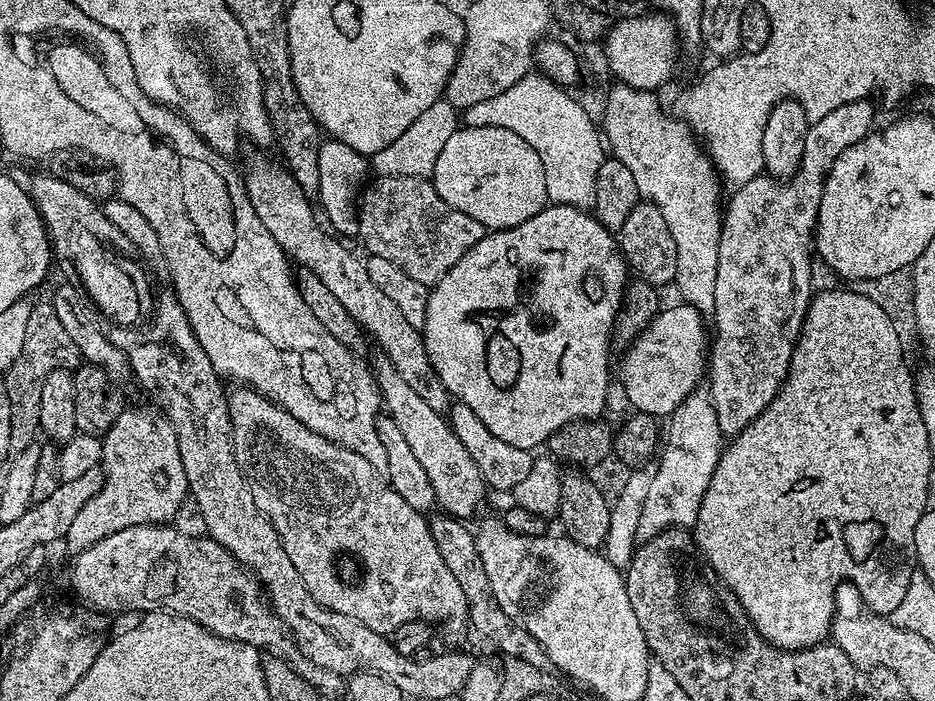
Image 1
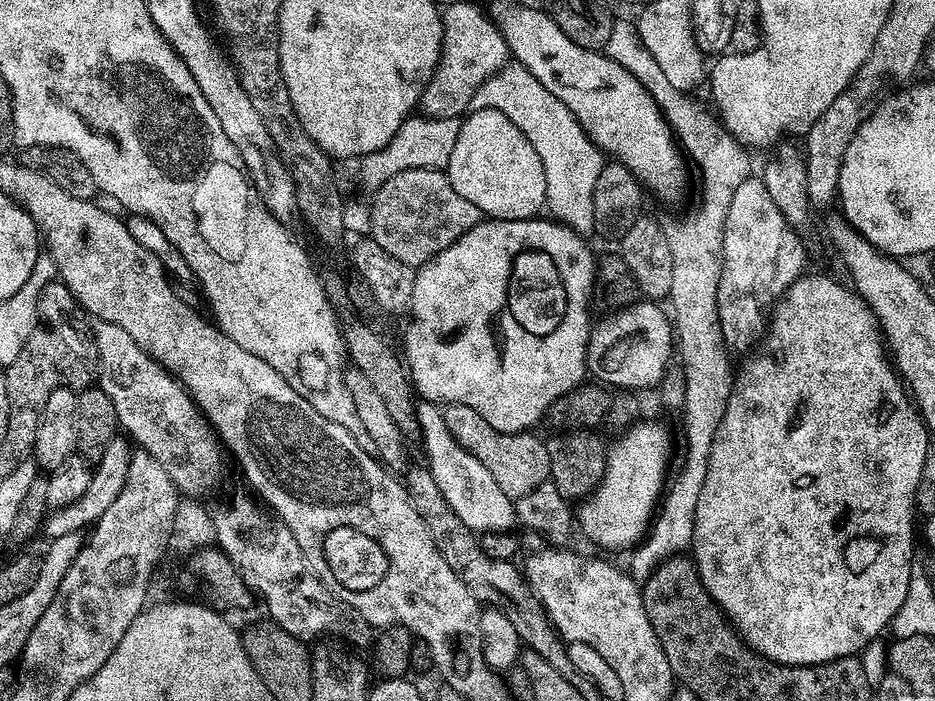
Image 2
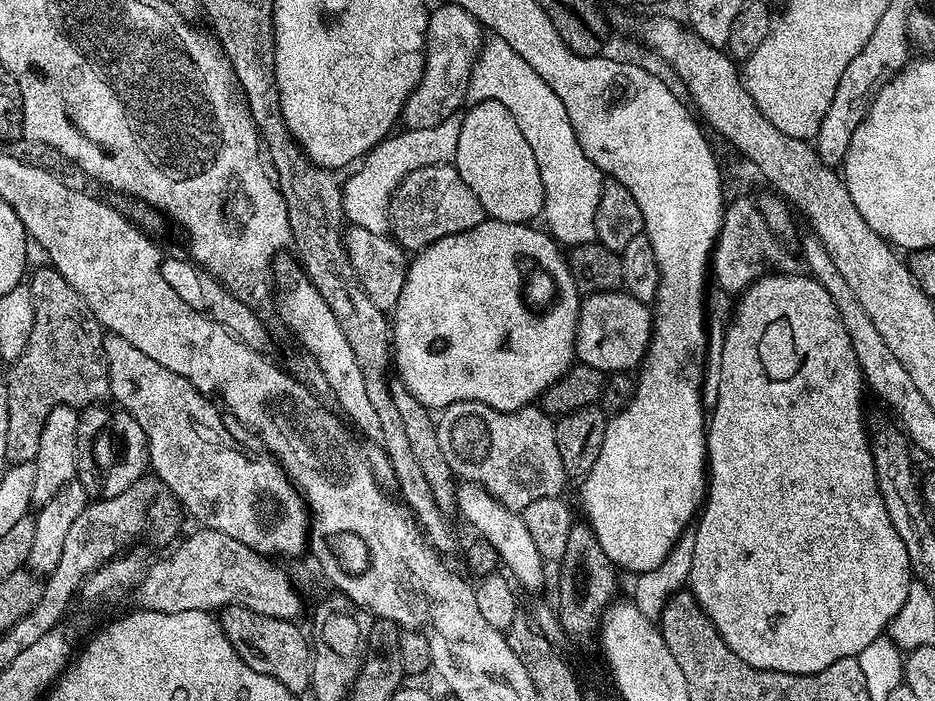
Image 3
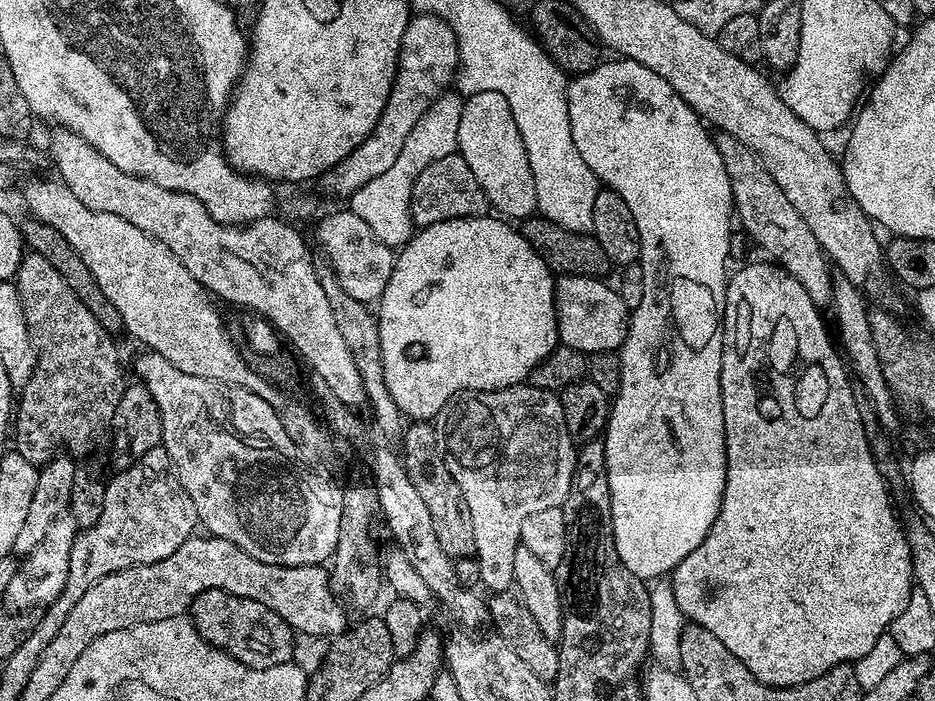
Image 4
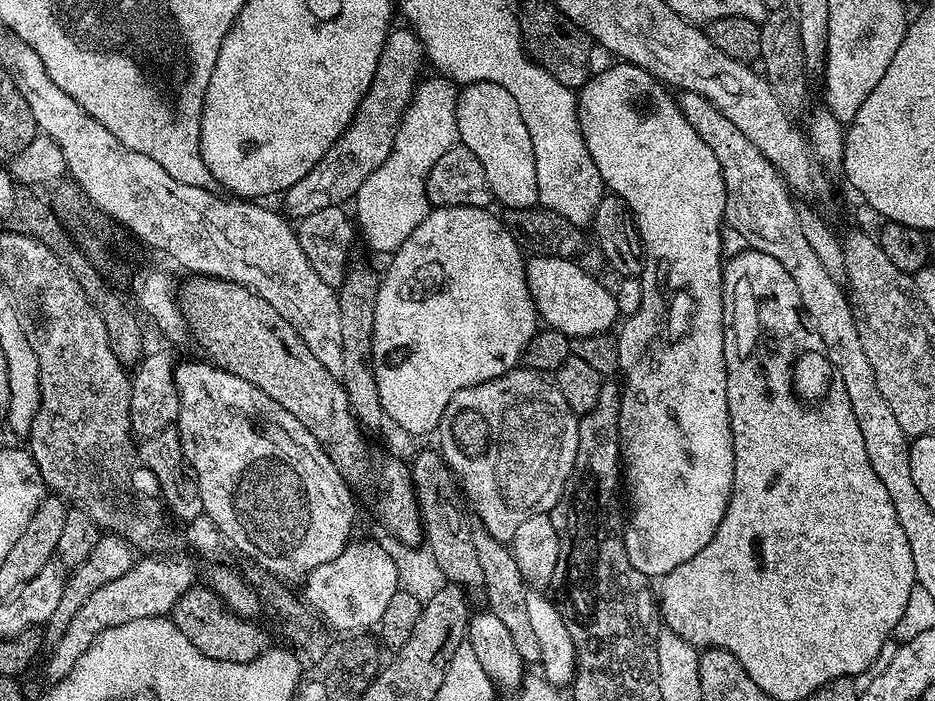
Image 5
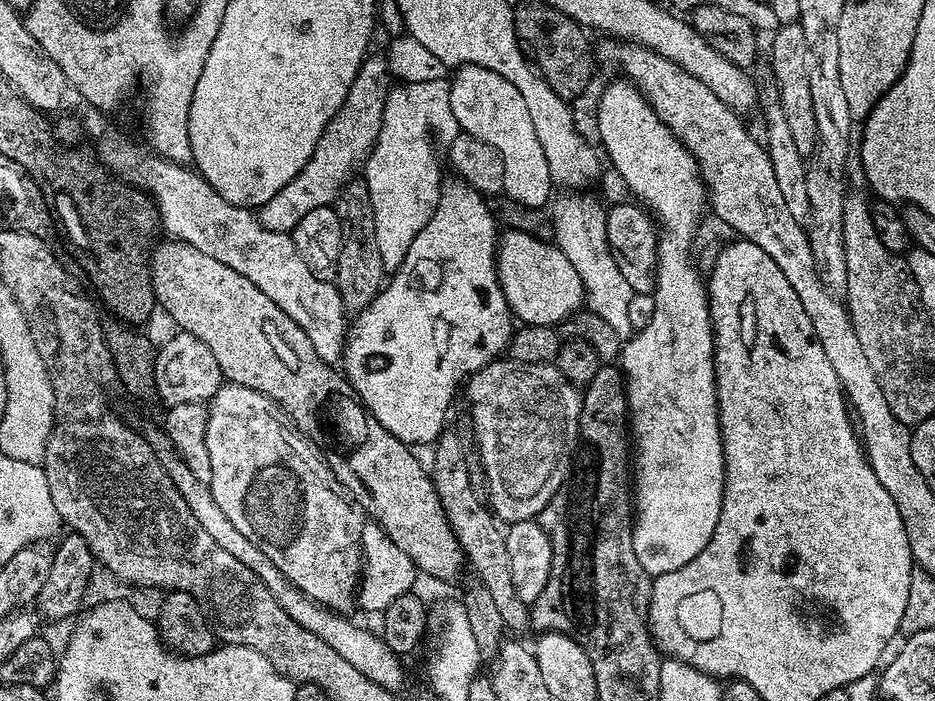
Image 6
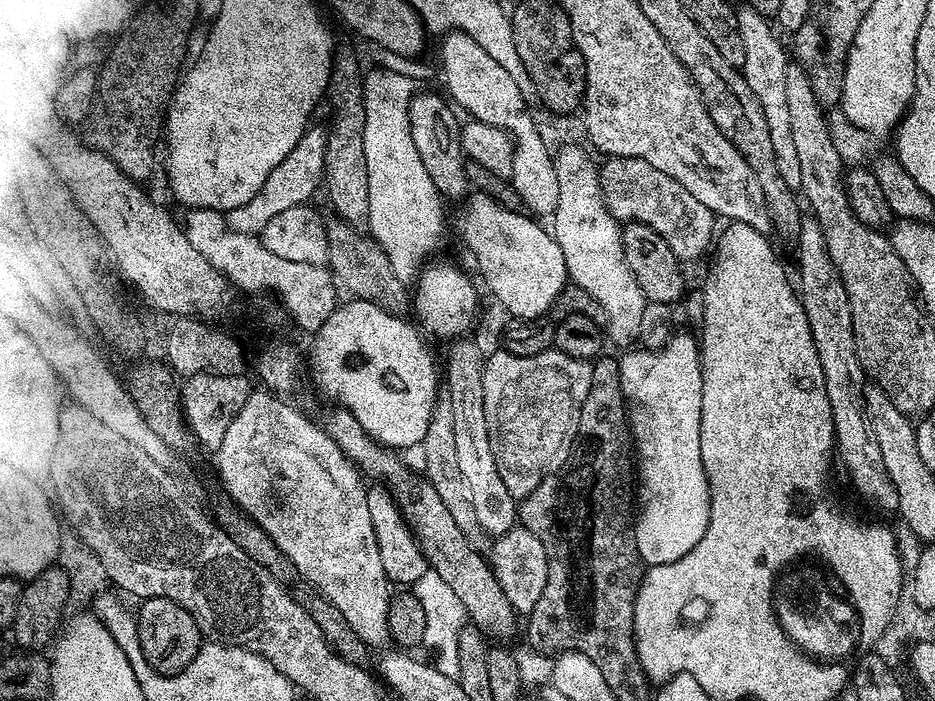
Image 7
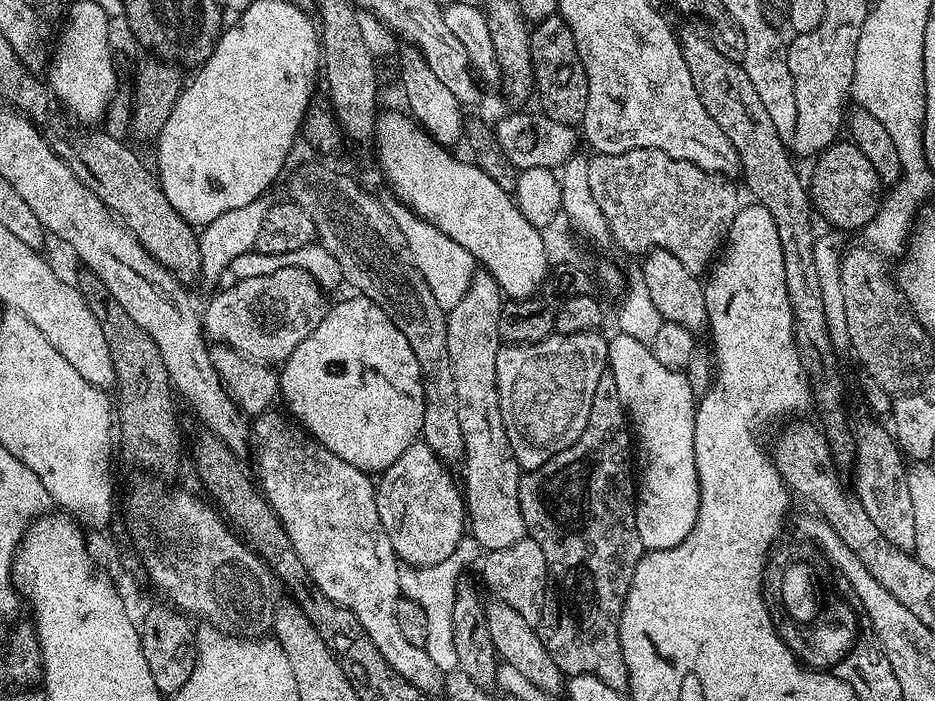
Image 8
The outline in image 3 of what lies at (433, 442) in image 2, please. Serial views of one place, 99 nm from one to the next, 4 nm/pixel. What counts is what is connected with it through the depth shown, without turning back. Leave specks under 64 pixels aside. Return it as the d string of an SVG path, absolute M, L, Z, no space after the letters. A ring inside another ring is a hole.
M460 482L456 485L456 507L459 514L465 516L477 528L479 539L490 542L500 555L500 563L506 569L507 575L514 578L515 583L524 588L540 588L544 584L544 567L546 561L538 554L538 546L534 546L534 538L530 538L530 530L526 530L523 515L513 509L502 506L480 484Z

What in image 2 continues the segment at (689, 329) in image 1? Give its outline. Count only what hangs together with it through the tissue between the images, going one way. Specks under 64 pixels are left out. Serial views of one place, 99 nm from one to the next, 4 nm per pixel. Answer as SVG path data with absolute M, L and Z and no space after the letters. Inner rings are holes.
M637 302L613 312L616 312L613 316L597 324L595 321L588 334L588 370L591 379L612 390L656 388L674 356L671 322L656 302Z

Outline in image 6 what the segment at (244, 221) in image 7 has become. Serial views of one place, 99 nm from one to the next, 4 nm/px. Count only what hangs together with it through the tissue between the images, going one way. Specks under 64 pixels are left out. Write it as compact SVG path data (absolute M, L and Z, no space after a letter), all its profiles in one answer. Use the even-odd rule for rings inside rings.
M383 55L365 56L350 86L350 94L346 94L346 102L342 102L326 130L322 130L322 138L318 138L318 146L314 146L310 162L306 162L299 174L290 178L290 182L286 182L286 186L282 186L282 190L278 190L274 198L270 198L270 202L259 208L258 215L266 230L291 234L298 222L302 222L302 218L310 214L310 210L335 205L341 190L361 171L364 161L372 153L378 130L382 127L382 114L389 89L390 73L387 59Z

